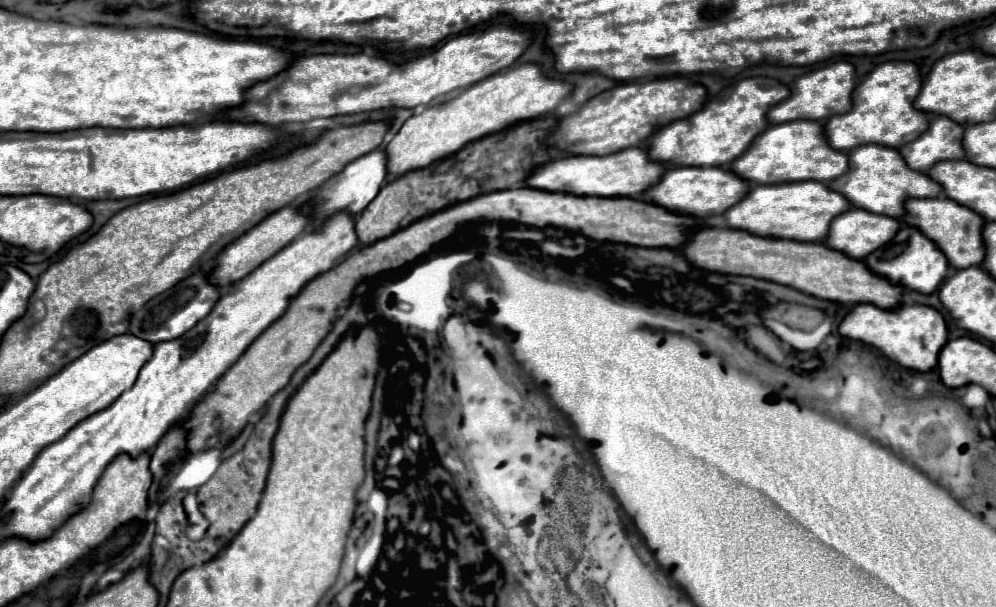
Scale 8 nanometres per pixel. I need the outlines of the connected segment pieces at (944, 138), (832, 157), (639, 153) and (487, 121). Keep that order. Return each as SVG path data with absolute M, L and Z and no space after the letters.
M931 117L929 129L915 139L901 147L901 155L905 157L907 165L915 171L927 173L935 163L945 159L963 159L963 133L965 129L959 123L953 123L949 117Z
M793 121L769 125L753 145L731 163L731 171L755 185L775 185L785 181L823 181L829 183L849 171L849 155L829 147L825 127L819 121Z
M629 147L611 155L569 155L557 161L549 161L527 179L529 187L543 191L567 191L573 195L597 195L597 197L641 197L653 185L657 185L667 169L667 163L649 157L647 147Z
M517 65L511 71L495 73L453 97L429 105L421 115L405 121L395 139L385 147L389 155L389 179L401 177L411 169L423 169L431 163L457 153L463 145L481 137L503 131L517 121L539 119L555 111L555 107L571 93L571 85L543 77L537 65Z

